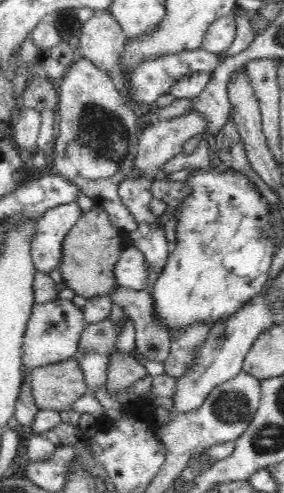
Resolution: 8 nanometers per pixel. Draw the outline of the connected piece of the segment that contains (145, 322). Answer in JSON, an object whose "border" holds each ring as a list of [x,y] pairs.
{"border":[[[121,286],[117,288],[109,298],[123,308],[125,316],[135,323],[135,348],[149,360],[164,363],[169,358],[170,334],[155,315],[152,294],[147,288],[141,291],[131,291]]]}

